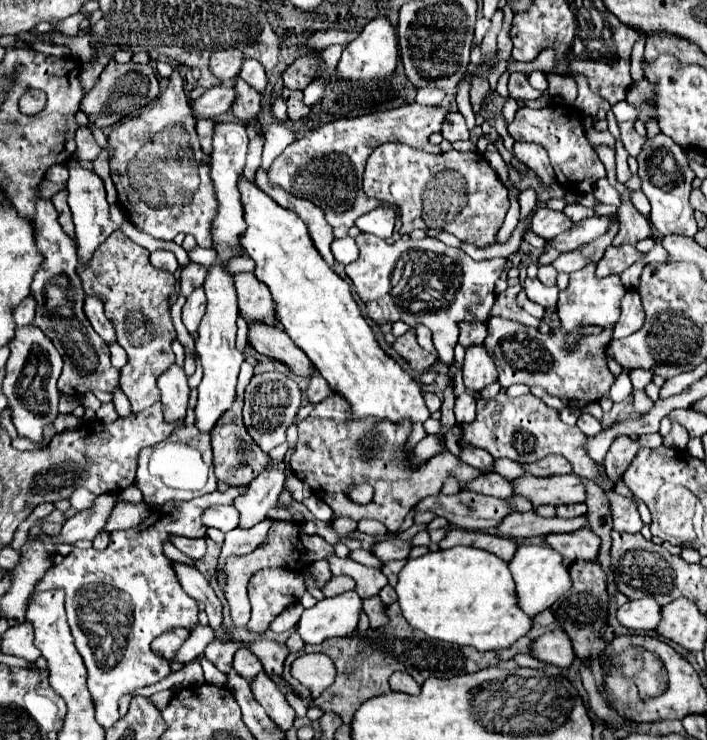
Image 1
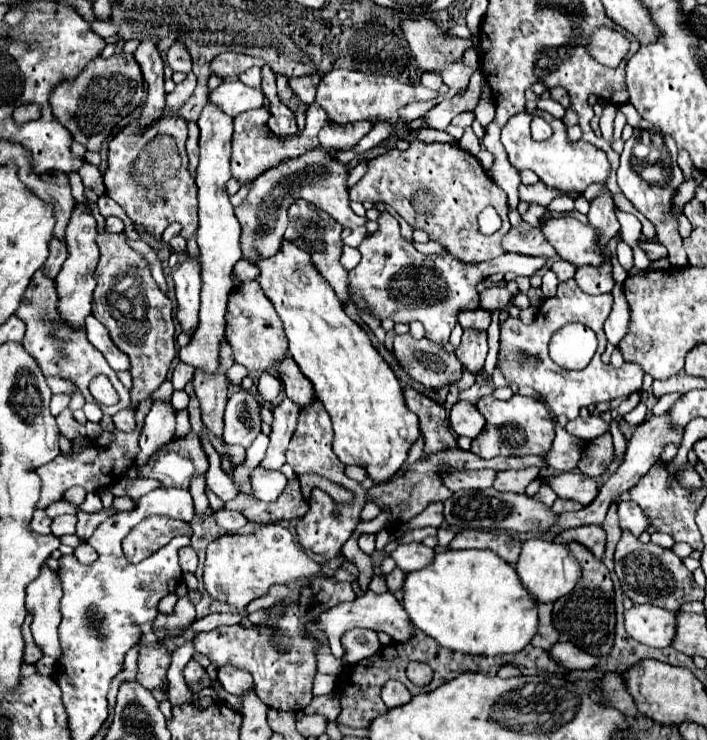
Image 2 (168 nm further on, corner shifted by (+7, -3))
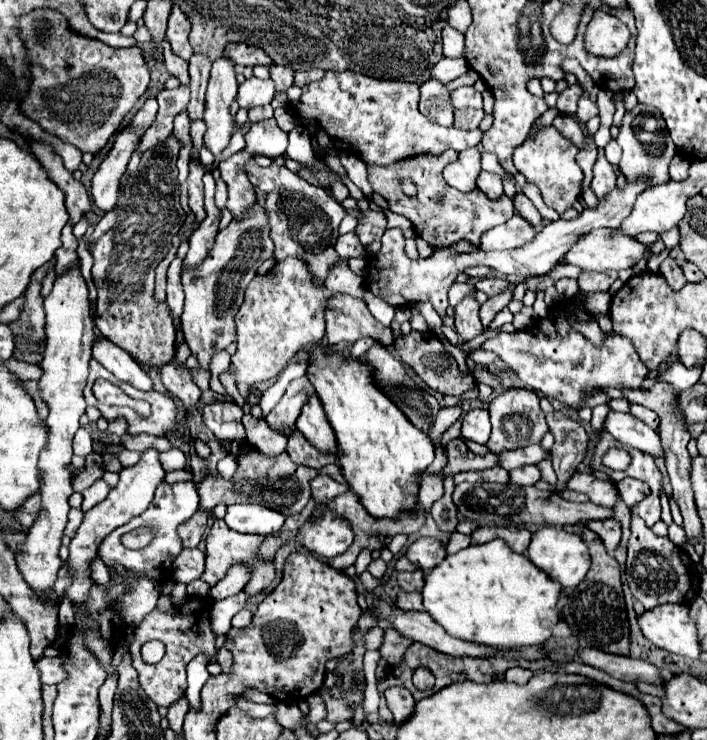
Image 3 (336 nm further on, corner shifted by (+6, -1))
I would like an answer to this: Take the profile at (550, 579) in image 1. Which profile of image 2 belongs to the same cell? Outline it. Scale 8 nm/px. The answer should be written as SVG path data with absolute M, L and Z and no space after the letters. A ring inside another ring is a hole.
M531 538L523 544L521 556L517 560L517 574L525 588L539 602L555 602L557 598L569 594L581 578L581 564L571 556L569 548L543 538Z

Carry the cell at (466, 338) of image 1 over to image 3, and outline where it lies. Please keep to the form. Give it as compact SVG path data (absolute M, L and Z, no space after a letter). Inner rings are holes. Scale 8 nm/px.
M512 290L502 292L500 296L494 296L494 298L490 298L486 304L482 304L482 306L480 306L480 320L482 320L484 328L488 328L488 324L494 320L494 316L496 316L502 308L506 308L506 306L508 306L510 296L512 296Z

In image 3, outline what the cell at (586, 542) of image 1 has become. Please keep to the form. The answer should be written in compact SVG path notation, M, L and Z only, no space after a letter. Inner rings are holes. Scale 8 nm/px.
M608 518L608 520L590 520L586 526L602 538L608 552L612 552L616 548L616 544L620 542L620 524L612 518Z

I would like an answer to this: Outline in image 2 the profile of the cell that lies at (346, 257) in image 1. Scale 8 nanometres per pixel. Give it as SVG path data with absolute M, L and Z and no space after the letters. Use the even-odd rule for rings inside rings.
M345 248L343 254L341 254L341 264L347 268L347 270L353 270L361 260L361 252L355 250L355 248Z

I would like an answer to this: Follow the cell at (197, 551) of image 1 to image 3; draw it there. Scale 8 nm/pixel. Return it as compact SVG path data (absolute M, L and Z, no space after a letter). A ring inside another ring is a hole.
M184 548L174 560L174 580L188 584L204 572L204 554L198 548Z

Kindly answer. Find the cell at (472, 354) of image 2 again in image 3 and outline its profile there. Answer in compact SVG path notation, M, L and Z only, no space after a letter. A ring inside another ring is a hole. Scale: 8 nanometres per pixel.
M474 294L472 296L466 296L458 306L456 306L456 332L468 342L468 340L474 340L476 336L484 334L484 326L478 318L478 308L480 304L474 300Z

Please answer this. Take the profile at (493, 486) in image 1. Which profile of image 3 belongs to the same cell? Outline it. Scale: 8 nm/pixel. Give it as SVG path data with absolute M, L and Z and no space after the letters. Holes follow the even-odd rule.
M522 466L516 470L510 470L510 482L512 484L526 486L526 484L536 484L538 480L540 480L538 466Z

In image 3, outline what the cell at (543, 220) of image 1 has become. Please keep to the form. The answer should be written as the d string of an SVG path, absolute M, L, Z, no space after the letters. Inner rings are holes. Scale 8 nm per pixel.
M598 228L582 234L564 254L564 262L582 270L606 272L630 268L642 258L642 254L644 246L638 240L620 236L612 228Z

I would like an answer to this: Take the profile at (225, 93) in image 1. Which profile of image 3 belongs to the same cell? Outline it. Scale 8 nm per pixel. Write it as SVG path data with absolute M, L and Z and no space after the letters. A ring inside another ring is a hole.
M250 78L244 84L238 86L238 96L236 102L240 108L256 108L256 106L264 106L270 104L274 98L274 84L272 80L258 80L258 78Z

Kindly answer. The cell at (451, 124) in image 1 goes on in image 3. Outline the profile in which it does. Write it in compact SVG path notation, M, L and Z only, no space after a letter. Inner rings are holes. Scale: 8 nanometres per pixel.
M456 110L454 112L454 126L460 130L476 130L480 120L484 118L484 110Z

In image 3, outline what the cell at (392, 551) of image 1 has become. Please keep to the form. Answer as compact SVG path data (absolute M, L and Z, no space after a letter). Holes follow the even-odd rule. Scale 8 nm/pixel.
M418 538L406 550L406 558L424 572L428 572L436 564L440 564L444 560L444 556L446 556L446 550L444 550L442 542L436 538Z

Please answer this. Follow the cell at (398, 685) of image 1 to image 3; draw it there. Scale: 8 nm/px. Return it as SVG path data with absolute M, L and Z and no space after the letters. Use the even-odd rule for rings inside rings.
M392 686L384 692L384 698L386 698L390 712L394 714L396 724L400 724L400 720L404 720L404 716L408 716L408 712L412 712L414 698L412 698L410 690L406 690L402 686Z

